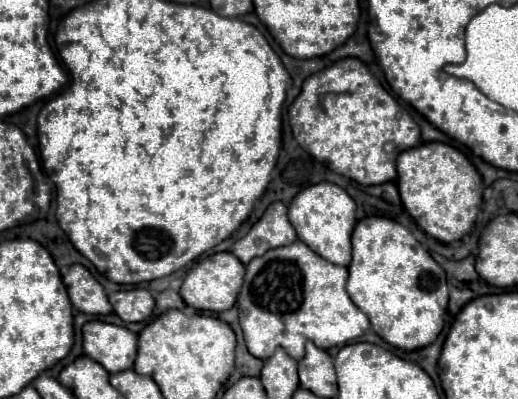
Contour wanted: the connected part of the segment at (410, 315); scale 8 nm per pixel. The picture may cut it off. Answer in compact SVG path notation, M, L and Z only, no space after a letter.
M364 217L356 223L352 233L352 261L348 265L350 277L346 291L362 313L368 315L372 329L392 347L412 351L422 349L436 341L444 327L444 315L448 307L448 285L444 269L430 257L430 253L416 241L416 237L404 225L388 217Z

